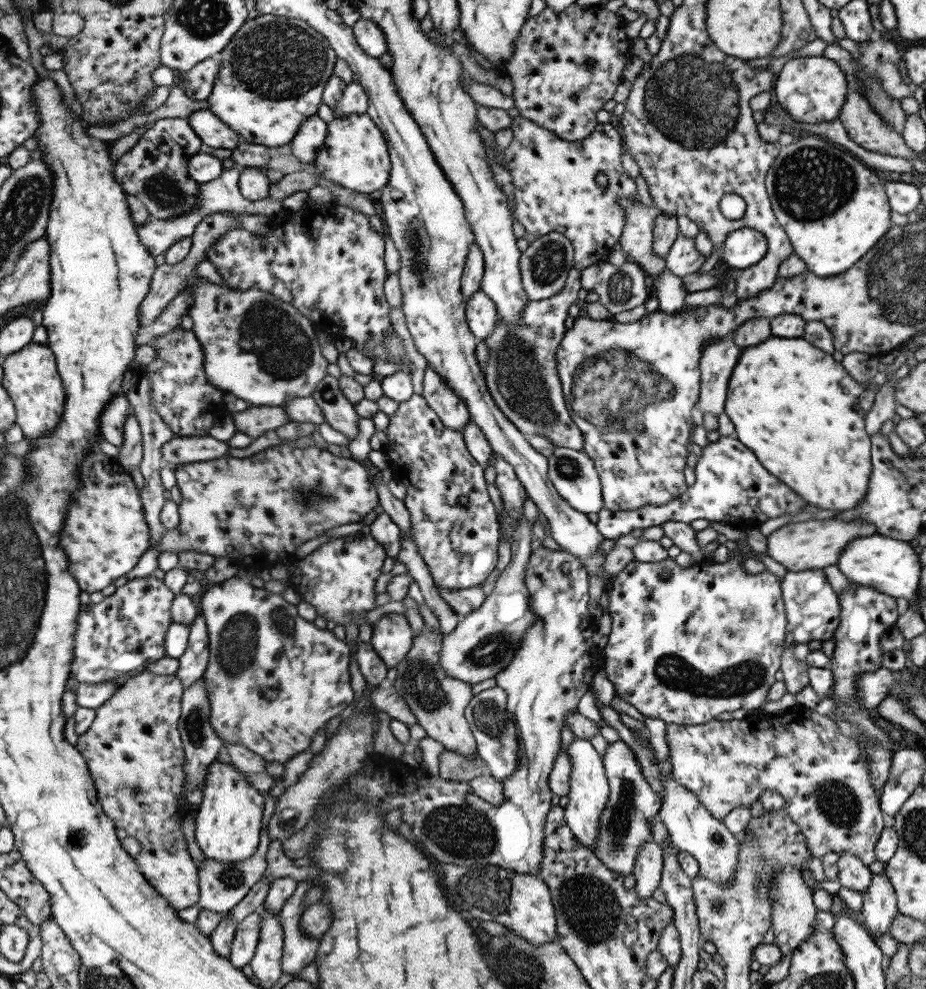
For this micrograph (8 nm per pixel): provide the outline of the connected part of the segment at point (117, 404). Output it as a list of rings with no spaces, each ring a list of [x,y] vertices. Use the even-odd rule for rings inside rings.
[[[114,394],[114,398],[110,400],[101,417],[98,418],[99,434],[105,442],[119,447],[123,440],[123,425],[127,420],[125,412],[127,412],[128,399],[124,394]]]

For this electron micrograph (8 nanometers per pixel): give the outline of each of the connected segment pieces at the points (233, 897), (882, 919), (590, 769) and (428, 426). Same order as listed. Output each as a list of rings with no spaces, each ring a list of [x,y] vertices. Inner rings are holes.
[[[264,794],[263,812],[261,812],[261,830],[259,830],[259,842],[255,852],[249,858],[237,861],[236,863],[219,862],[205,857],[197,869],[198,876],[198,901],[199,909],[213,911],[218,915],[225,916],[232,906],[235,906],[247,891],[261,878],[266,869],[265,853],[268,849],[270,838],[265,832],[269,818],[274,810],[274,800],[270,795]]]
[[[872,873],[871,882],[861,895],[864,924],[872,933],[887,933],[898,910],[893,887],[884,873]]]
[[[577,737],[571,739],[566,752],[571,766],[566,794],[568,802],[564,806],[563,816],[573,836],[592,852],[597,836],[597,823],[608,801],[608,782],[604,775],[602,758],[589,741]]]
[[[413,393],[407,400],[398,403],[397,410],[388,416],[387,426],[385,428],[386,442],[382,447],[382,450],[388,458],[388,468],[392,471],[392,477],[395,481],[399,482],[407,490],[405,492],[405,498],[402,501],[407,513],[409,513],[410,533],[415,547],[417,547],[417,553],[421,555],[422,561],[427,565],[430,577],[434,582],[434,585],[439,589],[457,589],[469,588],[478,586],[486,576],[495,568],[497,562],[497,547],[499,544],[499,524],[498,515],[494,513],[494,507],[488,496],[486,490],[486,482],[483,477],[483,467],[469,454],[466,449],[463,435],[461,431],[451,430],[441,424],[439,417],[427,406],[425,399],[419,395]],[[460,496],[467,498],[467,504],[462,506],[457,503],[457,499]]]

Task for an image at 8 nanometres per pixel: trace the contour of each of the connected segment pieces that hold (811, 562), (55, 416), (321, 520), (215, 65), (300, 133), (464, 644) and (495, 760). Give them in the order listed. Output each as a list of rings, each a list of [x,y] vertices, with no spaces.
[[[834,517],[825,520],[810,519],[806,522],[785,525],[765,537],[765,546],[767,546],[765,555],[784,566],[787,571],[823,569],[826,566],[835,565],[843,547],[847,547],[847,543],[877,532],[873,524],[859,521],[855,519],[843,522],[842,518]]]
[[[31,341],[19,352],[6,356],[2,368],[4,375],[1,383],[15,403],[16,424],[23,430],[25,438],[35,440],[52,433],[60,425],[68,400],[52,347]]]
[[[273,445],[249,455],[244,458],[231,457],[228,454],[220,456],[218,459],[211,459],[203,462],[192,462],[187,464],[177,464],[172,467],[175,476],[175,486],[177,486],[181,503],[178,505],[179,524],[177,528],[168,530],[161,537],[161,541],[155,545],[157,554],[161,552],[201,552],[201,554],[209,554],[213,557],[227,556],[230,559],[239,555],[243,556],[259,556],[262,559],[271,559],[278,555],[286,555],[293,553],[298,546],[304,542],[323,536],[323,531],[333,526],[341,526],[341,524],[351,524],[351,522],[362,522],[363,518],[369,512],[373,511],[378,505],[378,497],[376,490],[368,479],[368,472],[364,466],[353,459],[345,459],[331,455],[326,449],[317,449],[316,447],[305,447],[305,449],[292,448],[287,445]]]
[[[217,55],[209,56],[187,72],[175,71],[175,82],[179,86],[178,80],[182,80],[182,86],[179,87],[187,97],[193,100],[205,100],[211,92],[219,66],[221,66],[221,58]]]
[[[316,114],[303,119],[289,143],[292,155],[301,162],[311,164],[316,150],[325,142],[326,128],[326,123]]]
[[[523,514],[519,515],[517,522],[518,525],[512,530],[509,538],[510,561],[500,572],[493,589],[485,595],[477,610],[459,618],[457,626],[442,635],[441,668],[451,678],[470,685],[494,678],[500,670],[503,670],[512,661],[523,633],[535,623],[535,616],[529,610],[530,594],[524,583],[524,571],[531,555],[530,545],[537,535],[537,530],[527,519],[523,519]]]
[[[495,685],[472,695],[464,708],[464,717],[476,744],[476,754],[484,762],[486,773],[502,782],[515,770],[519,748],[515,725],[506,711],[506,692]]]

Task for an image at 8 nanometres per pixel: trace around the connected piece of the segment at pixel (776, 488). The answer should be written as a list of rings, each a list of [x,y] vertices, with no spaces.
[[[733,435],[720,436],[717,441],[708,442],[707,446],[702,448],[694,474],[693,485],[686,487],[685,493],[675,501],[659,506],[646,505],[631,511],[612,512],[603,508],[597,513],[597,531],[603,539],[615,542],[619,537],[637,529],[644,530],[667,521],[689,525],[697,519],[734,524],[751,530],[772,518],[801,513],[806,505],[793,490],[789,490],[783,482],[769,474],[759,464],[755,455]]]

